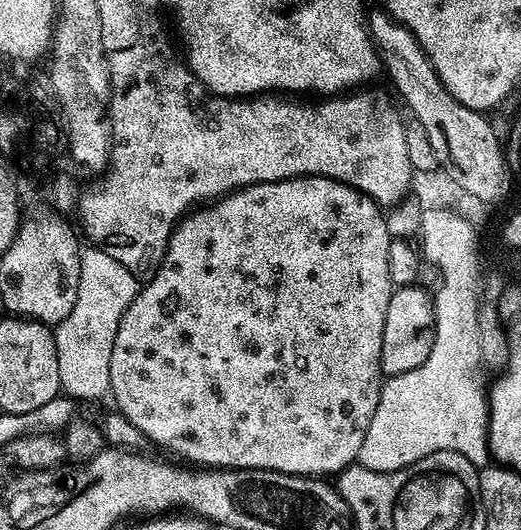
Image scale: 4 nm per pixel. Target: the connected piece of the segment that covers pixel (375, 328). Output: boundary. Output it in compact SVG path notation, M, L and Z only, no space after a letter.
M311 174L301 178L285 178L275 182L261 182L255 186L241 187L225 196L187 213L182 221L170 233L170 243L166 249L164 260L152 276L150 282L139 289L138 295L128 304L124 316L120 320L120 328L116 328L116 344L112 344L112 364L110 365L109 393L114 394L117 413L123 414L128 421L142 433L143 439L155 442L190 464L197 464L202 468L229 468L231 470L275 470L285 474L300 474L303 476L331 476L337 475L357 459L360 444L364 444L364 436L368 432L368 424L372 424L372 412L376 412L376 404L380 400L380 390L384 381L381 356L382 341L384 340L384 324L388 316L388 300L396 287L389 276L389 246L392 235L386 227L385 213L377 202L363 190L350 186L347 182L338 182L335 178L324 178L321 174Z

